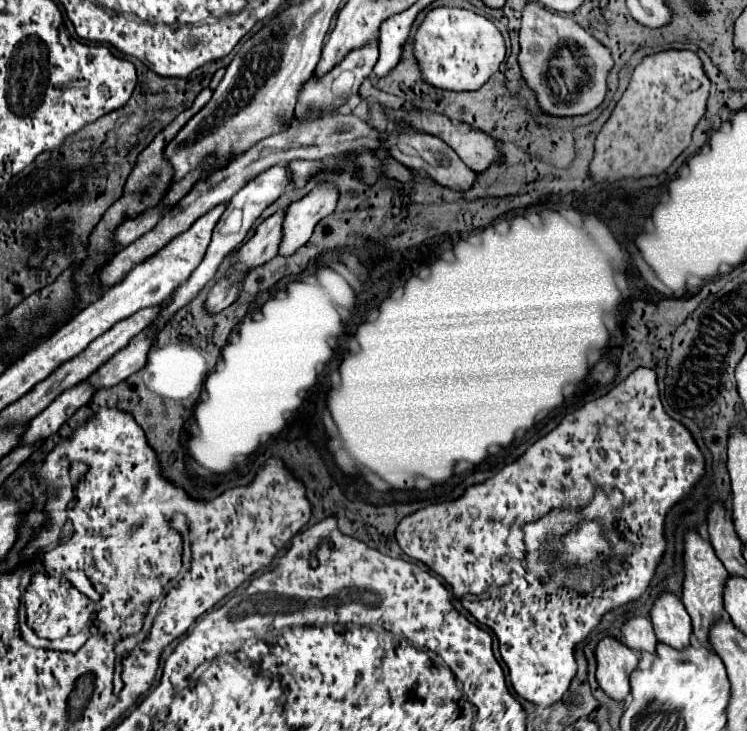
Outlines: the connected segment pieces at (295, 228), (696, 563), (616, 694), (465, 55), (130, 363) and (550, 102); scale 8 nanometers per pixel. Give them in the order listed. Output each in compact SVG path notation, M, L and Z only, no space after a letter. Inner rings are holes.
M318 185L308 197L292 203L284 215L282 241L278 253L282 257L294 255L304 247L322 217L328 217L338 201L338 193L332 185Z
M690 529L684 535L684 583L682 583L682 603L692 619L692 627L696 633L696 639L708 645L708 629L712 625L712 619L718 615L726 615L724 601L722 601L722 589L726 583L728 571L722 565L722 561L716 557L712 545L698 535L698 531Z
M604 637L596 645L596 681L604 693L616 701L624 701L630 683L628 675L634 671L638 657L622 641Z
M436 7L420 23L412 39L422 81L444 91L476 91L494 75L506 57L500 31L482 15L466 9Z
M154 327L144 329L142 333L136 335L136 339L128 343L128 347L124 347L124 351L118 351L104 367L100 367L100 371L92 373L88 381L94 385L94 389L118 385L120 381L128 379L132 373L140 371L146 365L146 355L154 343L156 329Z
M526 3L520 21L518 65L526 85L534 91L542 113L552 117L586 115L602 105L606 79L614 67L612 53L588 35L572 17L552 13L540 3Z

